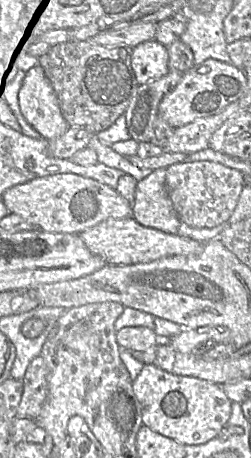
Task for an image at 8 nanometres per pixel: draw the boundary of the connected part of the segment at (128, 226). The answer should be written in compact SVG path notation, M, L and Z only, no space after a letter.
M133 218L108 219L83 231L79 236L93 254L110 265L146 263L173 255L195 254L202 250L204 244L178 234L145 227Z

